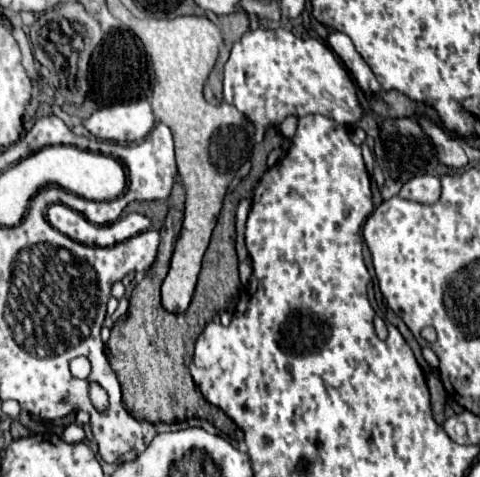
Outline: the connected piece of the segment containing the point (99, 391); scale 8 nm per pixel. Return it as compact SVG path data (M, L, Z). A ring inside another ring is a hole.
M91 383L89 385L89 396L98 410L105 411L108 408L108 395L97 383Z

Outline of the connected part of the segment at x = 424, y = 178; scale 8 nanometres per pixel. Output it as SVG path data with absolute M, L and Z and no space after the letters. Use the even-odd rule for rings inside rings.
M416 175L402 185L398 195L402 199L412 199L418 203L432 205L440 197L440 179L434 175Z

